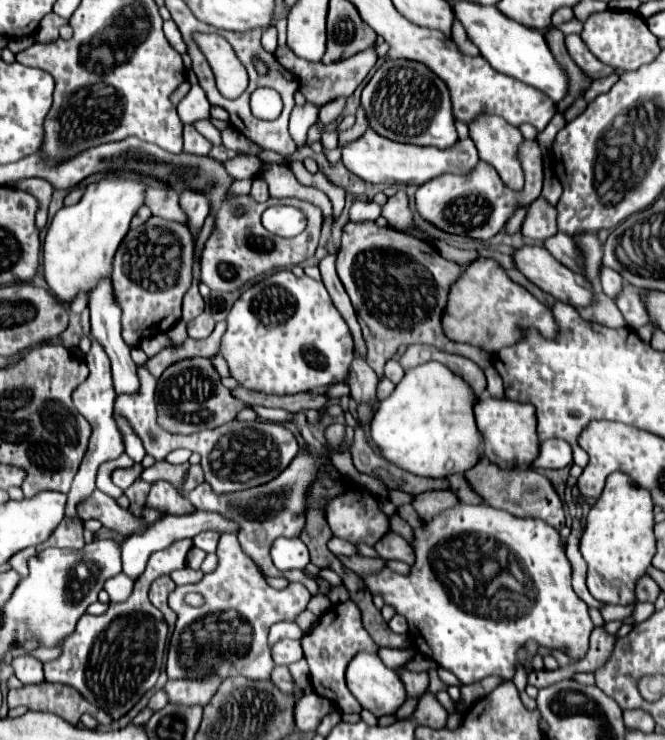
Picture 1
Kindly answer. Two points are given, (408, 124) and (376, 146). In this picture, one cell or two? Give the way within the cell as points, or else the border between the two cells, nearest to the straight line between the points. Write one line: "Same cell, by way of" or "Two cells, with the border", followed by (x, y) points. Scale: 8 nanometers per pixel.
Two cells, with the border (369, 129), (391, 141), (418, 146), (433, 146), (439, 149), (452, 147), (459, 139)

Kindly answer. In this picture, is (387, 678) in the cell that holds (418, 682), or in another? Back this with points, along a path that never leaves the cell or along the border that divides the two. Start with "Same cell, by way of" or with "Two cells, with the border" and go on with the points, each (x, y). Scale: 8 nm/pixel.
Two cells, with the border (397, 671), (400, 676), (400, 679), (403, 681), (405, 685), (407, 698)

